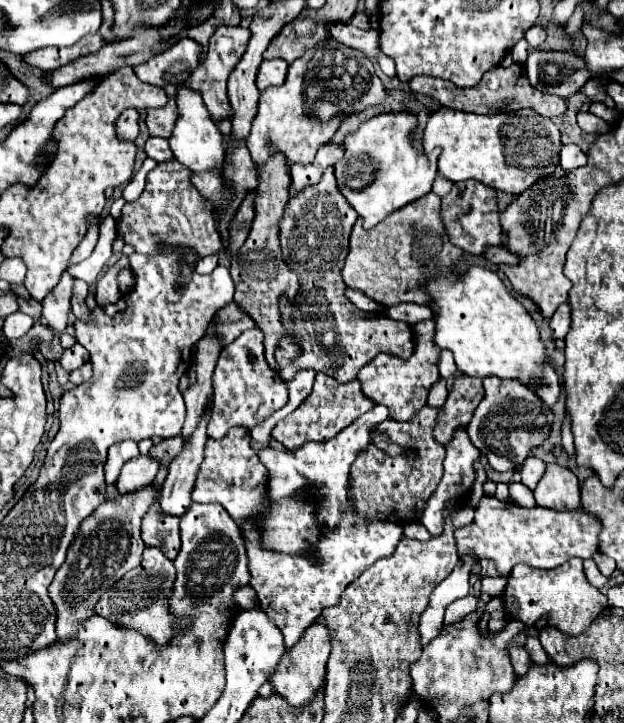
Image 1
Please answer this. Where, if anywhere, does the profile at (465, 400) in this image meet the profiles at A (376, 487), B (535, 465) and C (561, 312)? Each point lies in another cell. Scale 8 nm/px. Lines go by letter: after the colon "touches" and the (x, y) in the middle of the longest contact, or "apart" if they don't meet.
A: touches (432, 431)
B: apart
C: apart

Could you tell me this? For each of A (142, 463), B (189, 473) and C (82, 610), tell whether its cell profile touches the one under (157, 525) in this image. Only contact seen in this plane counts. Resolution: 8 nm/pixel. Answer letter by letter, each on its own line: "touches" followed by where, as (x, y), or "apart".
A: apart
B: touches (163, 514)
C: touches (141, 524)

